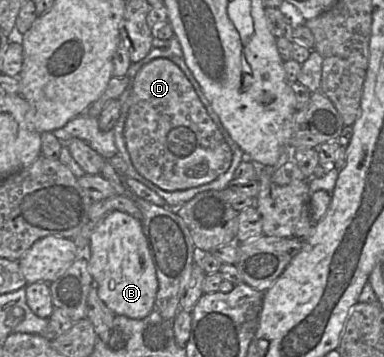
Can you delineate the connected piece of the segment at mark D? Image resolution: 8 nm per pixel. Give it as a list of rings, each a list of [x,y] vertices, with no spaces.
[[[168,58],[153,59],[142,66],[132,80],[124,138],[137,172],[165,191],[210,183],[228,170],[233,157],[192,84]]]

